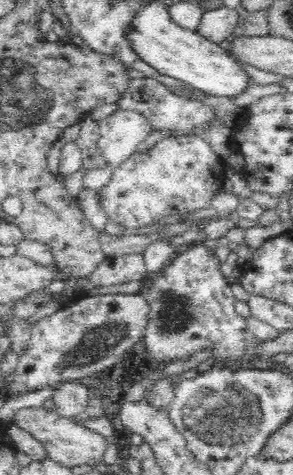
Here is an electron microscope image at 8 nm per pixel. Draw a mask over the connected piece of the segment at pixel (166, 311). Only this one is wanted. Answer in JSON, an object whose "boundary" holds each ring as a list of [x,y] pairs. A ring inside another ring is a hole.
{"boundary":[[[199,242],[194,243],[193,247],[183,254],[179,254],[170,265],[163,267],[163,271],[157,273],[157,279],[153,281],[151,288],[145,292],[145,296],[151,302],[152,311],[144,343],[147,345],[151,357],[155,360],[162,362],[169,359],[185,358],[191,353],[207,347],[216,349],[214,359],[220,361],[221,367],[227,361],[233,363],[234,356],[239,359],[250,360],[254,357],[252,347],[258,340],[249,335],[245,318],[235,311],[232,283],[221,273],[219,261],[213,252]]]}

